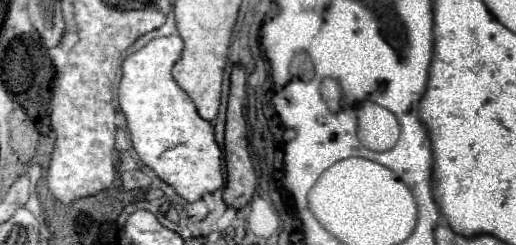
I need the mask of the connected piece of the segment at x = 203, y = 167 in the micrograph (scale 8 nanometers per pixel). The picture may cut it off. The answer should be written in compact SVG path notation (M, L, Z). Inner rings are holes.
M170 35L156 37L146 47L126 57L122 63L118 99L140 161L166 181L180 197L194 203L206 193L224 187L223 151L214 139L214 127L210 121L198 115L192 99L172 77L172 67L182 57L182 51L182 39L178 35Z

